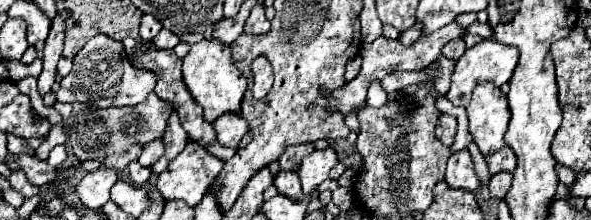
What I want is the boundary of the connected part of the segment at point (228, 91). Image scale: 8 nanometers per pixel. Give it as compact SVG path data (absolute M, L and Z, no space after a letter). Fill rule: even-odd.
M211 39L191 45L189 55L183 57L183 81L191 91L193 99L203 107L205 119L209 123L213 123L217 117L225 113L241 113L241 99L247 91L247 79L235 67L231 49L225 43Z

